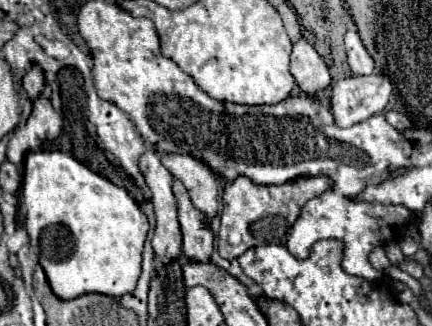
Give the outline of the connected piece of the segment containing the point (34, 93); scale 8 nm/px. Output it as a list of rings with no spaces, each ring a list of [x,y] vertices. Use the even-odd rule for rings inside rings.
[[[34,65],[34,67],[24,75],[22,85],[24,85],[28,97],[34,101],[34,99],[40,95],[42,87],[44,87],[44,73],[42,73],[42,69],[40,69],[38,65]]]

